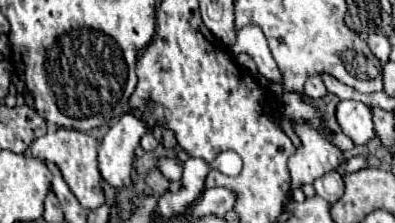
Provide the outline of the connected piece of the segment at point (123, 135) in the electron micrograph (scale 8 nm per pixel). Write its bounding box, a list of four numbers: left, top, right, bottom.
[98,111,150,189]

